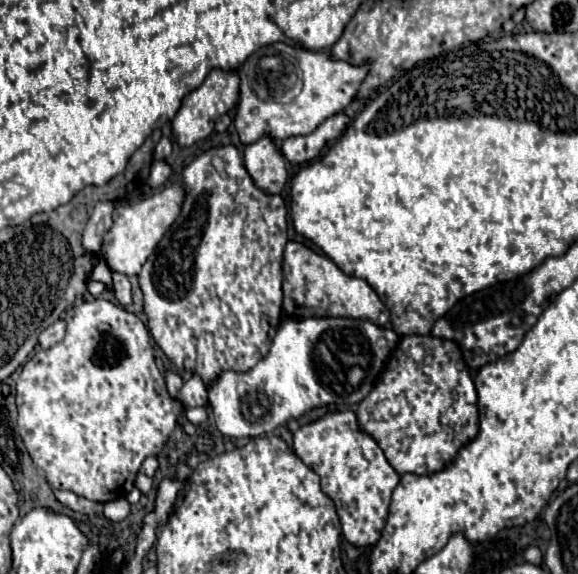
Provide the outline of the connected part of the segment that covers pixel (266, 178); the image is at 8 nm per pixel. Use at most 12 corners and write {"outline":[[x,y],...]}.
{"outline":[[269,137],[247,145],[243,165],[269,195],[287,183],[285,159]]}

